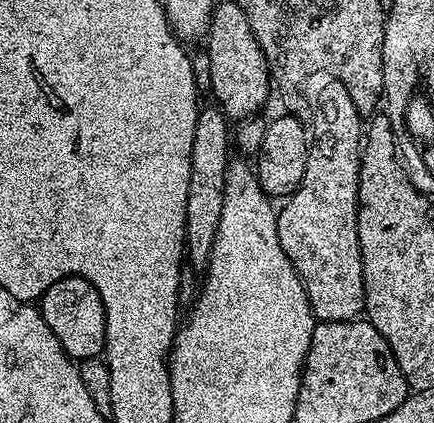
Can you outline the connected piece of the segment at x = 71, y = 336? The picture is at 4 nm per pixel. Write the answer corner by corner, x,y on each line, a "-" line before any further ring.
68,276
55,282
41,295
39,307
51,334
59,338
59,346
74,362
96,360
105,350
105,307
99,290
82,276

